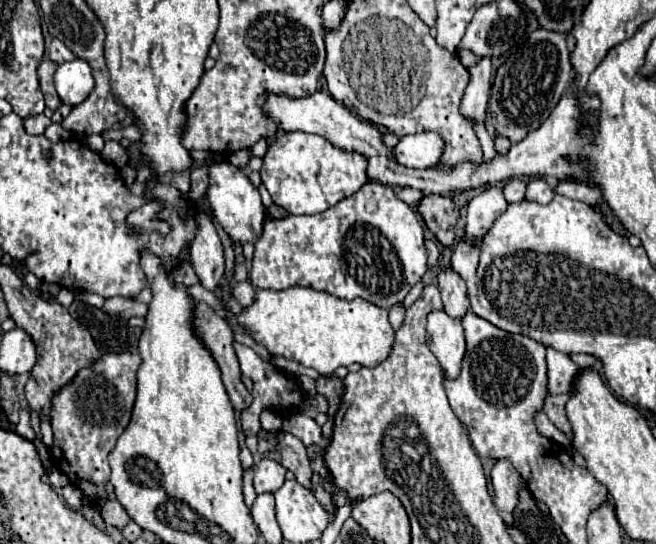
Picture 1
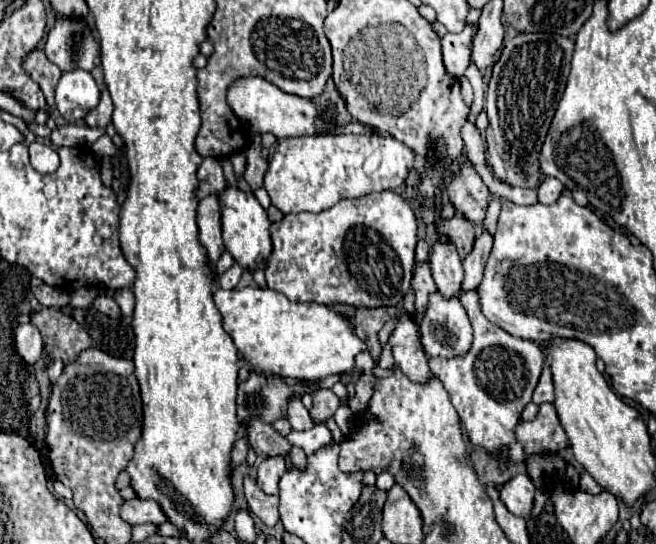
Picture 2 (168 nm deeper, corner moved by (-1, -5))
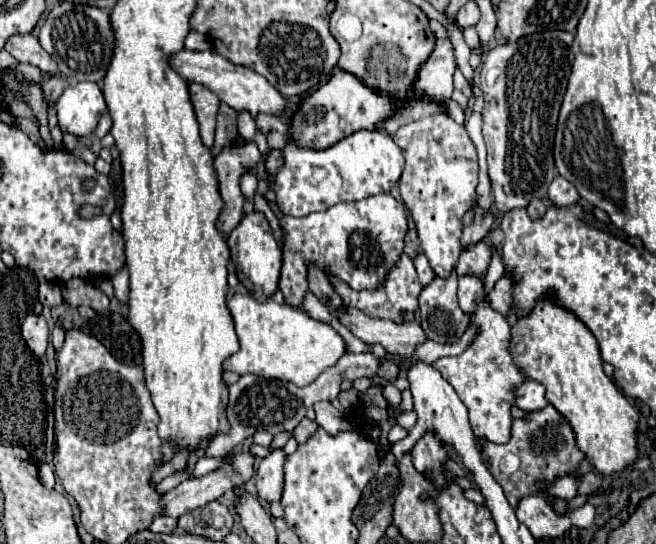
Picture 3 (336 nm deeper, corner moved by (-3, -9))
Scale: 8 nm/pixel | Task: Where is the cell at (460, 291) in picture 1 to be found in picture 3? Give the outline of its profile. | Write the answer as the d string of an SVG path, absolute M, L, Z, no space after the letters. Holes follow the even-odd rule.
M434 113L420 121L402 125L392 139L404 153L406 167L400 177L400 197L416 223L422 251L436 275L450 275L450 271L456 267L456 259L462 253L462 217L472 209L476 199L476 147L468 137L466 127L458 125L444 113Z

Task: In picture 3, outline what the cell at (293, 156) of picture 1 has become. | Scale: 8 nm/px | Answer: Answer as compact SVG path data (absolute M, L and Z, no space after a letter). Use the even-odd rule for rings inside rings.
M378 129L356 131L324 151L300 149L294 143L288 143L282 151L284 165L276 175L274 193L276 205L284 215L292 217L306 217L314 211L324 211L340 201L360 201L368 195L388 193L392 185L398 183L404 169L402 151L386 131Z

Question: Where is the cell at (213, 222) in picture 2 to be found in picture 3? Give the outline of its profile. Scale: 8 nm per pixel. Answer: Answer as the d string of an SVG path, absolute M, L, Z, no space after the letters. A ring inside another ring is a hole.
M238 139L230 147L222 147L220 153L214 157L214 167L218 173L220 195L224 199L224 209L218 219L218 229L224 237L242 221L244 213L244 195L240 191L240 177L248 171L254 171L260 163L262 153L258 151L256 143Z

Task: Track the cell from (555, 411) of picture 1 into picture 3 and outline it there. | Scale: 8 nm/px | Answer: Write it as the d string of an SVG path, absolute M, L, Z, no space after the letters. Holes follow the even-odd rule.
M548 405L540 411L530 411L522 419L514 419L508 443L498 445L498 443L492 443L482 437L480 445L482 445L482 459L486 461L486 465L490 465L494 479L504 489L504 495L512 507L516 507L522 497L528 497L532 493L542 495L552 505L556 497L552 497L544 491L544 483L554 483L558 477L564 477L564 475L576 471L580 467L580 463L584 461L584 453L576 445L576 437L574 437L574 431L570 431L570 423L558 411L554 411L552 405ZM506 453L514 453L522 461L520 469L514 475L504 475L498 467L500 459Z

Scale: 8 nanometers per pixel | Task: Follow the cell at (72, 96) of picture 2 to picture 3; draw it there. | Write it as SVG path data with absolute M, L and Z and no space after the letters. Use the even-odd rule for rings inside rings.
M98 83L70 85L56 101L56 109L62 133L70 133L74 137L90 137L100 115L108 111Z

